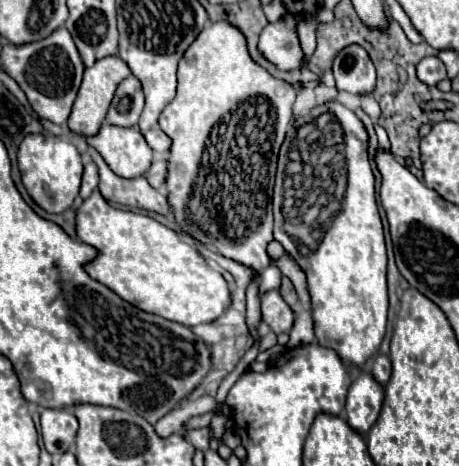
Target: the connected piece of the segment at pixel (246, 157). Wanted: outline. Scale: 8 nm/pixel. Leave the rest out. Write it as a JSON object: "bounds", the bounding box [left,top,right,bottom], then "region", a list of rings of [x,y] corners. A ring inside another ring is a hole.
{"bounds":[160,21,314,349],"region":[[[218,21],[210,23],[180,59],[178,95],[160,115],[160,129],[172,139],[166,189],[178,227],[228,259],[256,271],[276,265],[282,275],[290,277],[304,303],[304,313],[296,317],[290,331],[289,349],[314,341],[310,297],[306,277],[294,259],[272,259],[266,253],[266,187],[274,187],[276,157],[292,121],[294,95],[290,83],[274,79],[250,59],[246,39],[236,27]],[[228,207],[230,241],[224,225]]]}

